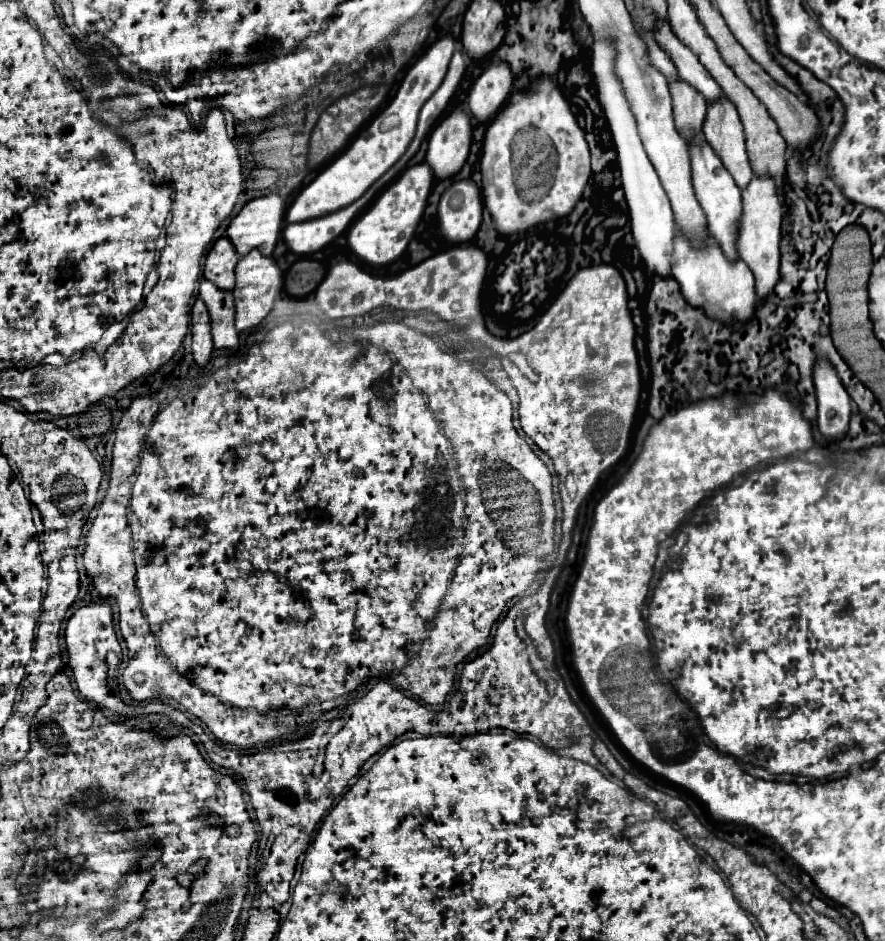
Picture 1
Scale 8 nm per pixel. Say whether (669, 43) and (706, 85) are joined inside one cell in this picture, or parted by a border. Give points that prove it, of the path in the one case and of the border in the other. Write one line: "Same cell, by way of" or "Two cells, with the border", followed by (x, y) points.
Same cell, by way of (689, 63)

